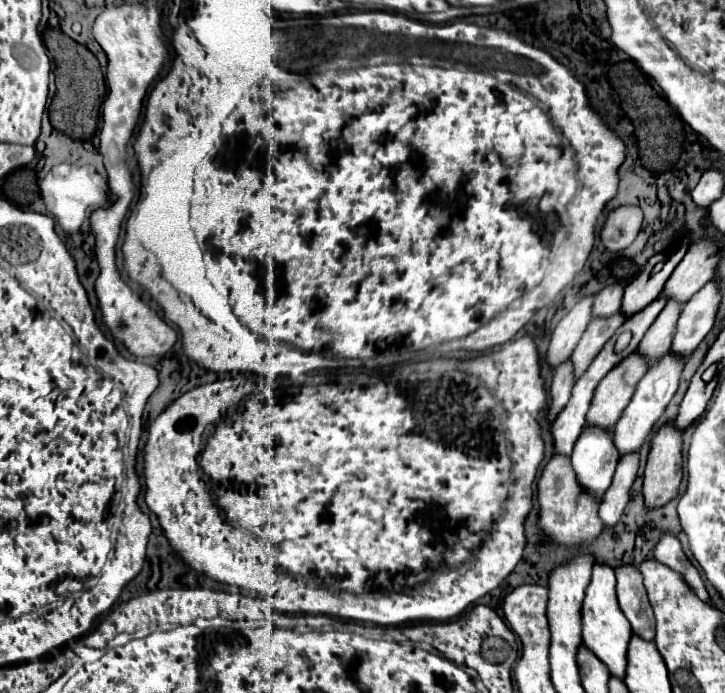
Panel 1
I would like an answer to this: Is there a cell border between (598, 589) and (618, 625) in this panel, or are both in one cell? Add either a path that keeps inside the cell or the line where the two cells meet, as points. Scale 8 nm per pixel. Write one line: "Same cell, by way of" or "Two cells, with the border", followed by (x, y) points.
Same cell, by way of (611, 606)

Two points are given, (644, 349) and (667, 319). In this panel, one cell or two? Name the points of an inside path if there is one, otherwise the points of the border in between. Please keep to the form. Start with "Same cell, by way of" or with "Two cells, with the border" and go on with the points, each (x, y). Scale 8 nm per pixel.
Same cell, by way of (659, 334)

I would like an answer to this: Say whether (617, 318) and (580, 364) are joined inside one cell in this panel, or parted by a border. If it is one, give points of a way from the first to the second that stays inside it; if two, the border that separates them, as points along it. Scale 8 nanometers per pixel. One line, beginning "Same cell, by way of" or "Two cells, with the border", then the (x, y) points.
Same cell, by way of (597, 341)

